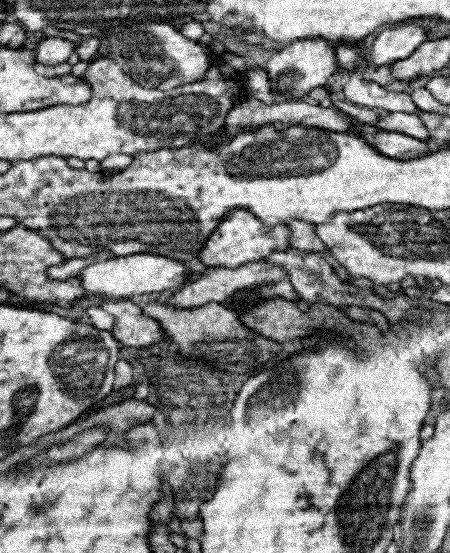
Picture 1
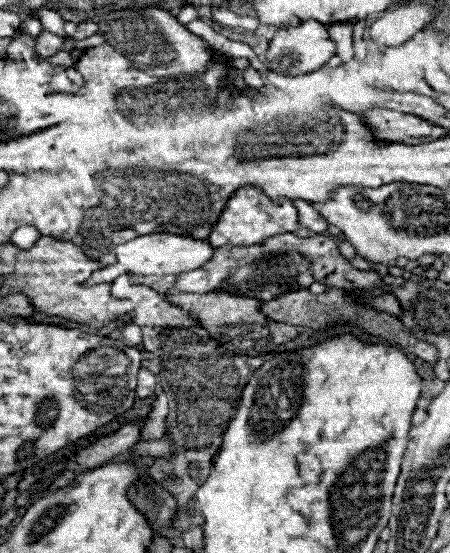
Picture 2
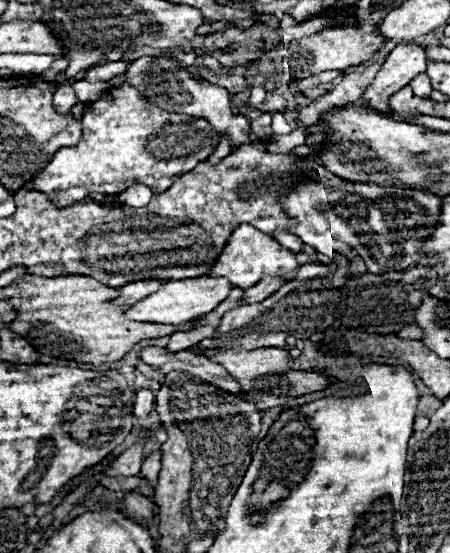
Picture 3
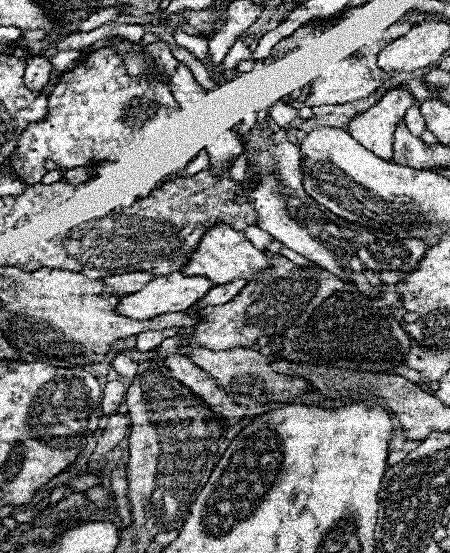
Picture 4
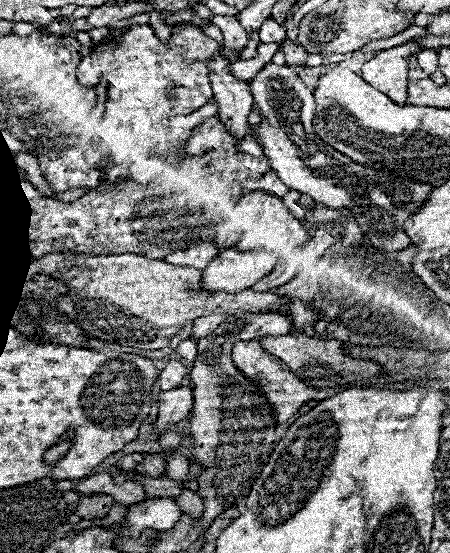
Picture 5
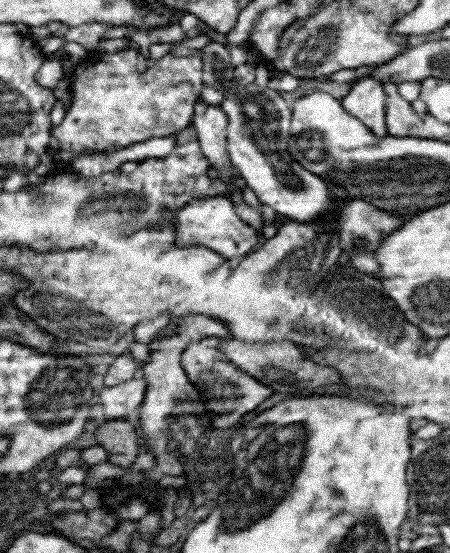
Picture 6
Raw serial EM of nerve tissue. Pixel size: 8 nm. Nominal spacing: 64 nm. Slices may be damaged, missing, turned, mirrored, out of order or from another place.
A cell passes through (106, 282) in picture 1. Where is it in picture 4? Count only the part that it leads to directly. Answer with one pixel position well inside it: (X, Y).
(174, 293)

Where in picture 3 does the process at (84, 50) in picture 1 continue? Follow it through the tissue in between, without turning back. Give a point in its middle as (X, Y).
(103, 73)

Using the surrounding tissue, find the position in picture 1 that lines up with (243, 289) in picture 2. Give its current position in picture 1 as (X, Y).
(232, 309)

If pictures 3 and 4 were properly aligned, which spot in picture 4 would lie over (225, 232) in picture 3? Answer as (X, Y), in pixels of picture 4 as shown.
(204, 233)

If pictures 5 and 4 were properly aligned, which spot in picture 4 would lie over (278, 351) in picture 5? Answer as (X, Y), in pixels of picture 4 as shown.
(216, 369)

